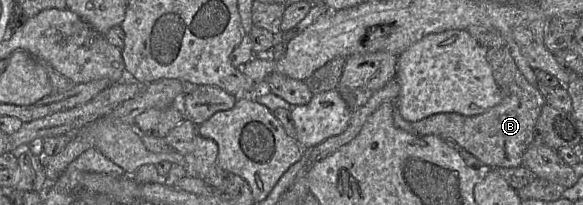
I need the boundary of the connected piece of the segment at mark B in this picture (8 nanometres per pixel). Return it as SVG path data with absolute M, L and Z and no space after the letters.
M472 25L467 28L469 34L485 50L486 59L492 69L492 74L501 93L502 101L483 114L464 116L458 113L437 113L420 121L412 123L414 132L418 135L436 135L443 140L453 140L466 151L474 155L482 165L491 168L512 168L522 165L522 157L527 148L534 142L534 130L542 107L546 104L545 98L538 87L531 85L518 69L510 53L507 42L500 32L492 26Z

